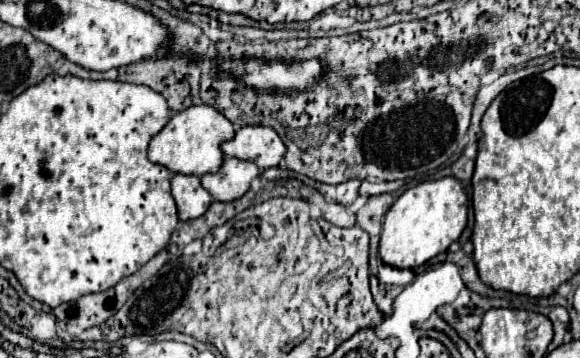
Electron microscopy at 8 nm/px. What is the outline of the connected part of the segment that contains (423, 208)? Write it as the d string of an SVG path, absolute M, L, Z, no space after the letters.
M442 177L424 181L406 189L384 217L380 237L380 257L384 263L398 269L414 269L438 253L446 251L450 243L458 241L468 221L468 195L456 177Z

